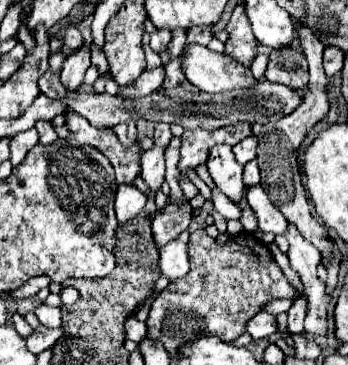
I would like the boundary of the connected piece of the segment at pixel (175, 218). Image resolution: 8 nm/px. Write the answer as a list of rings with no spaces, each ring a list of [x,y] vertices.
[[[169,201],[169,205],[161,213],[157,213],[151,223],[157,249],[163,249],[167,243],[171,243],[175,237],[179,237],[179,233],[187,229],[189,221],[191,221],[191,205],[185,203],[185,205],[177,207]]]

